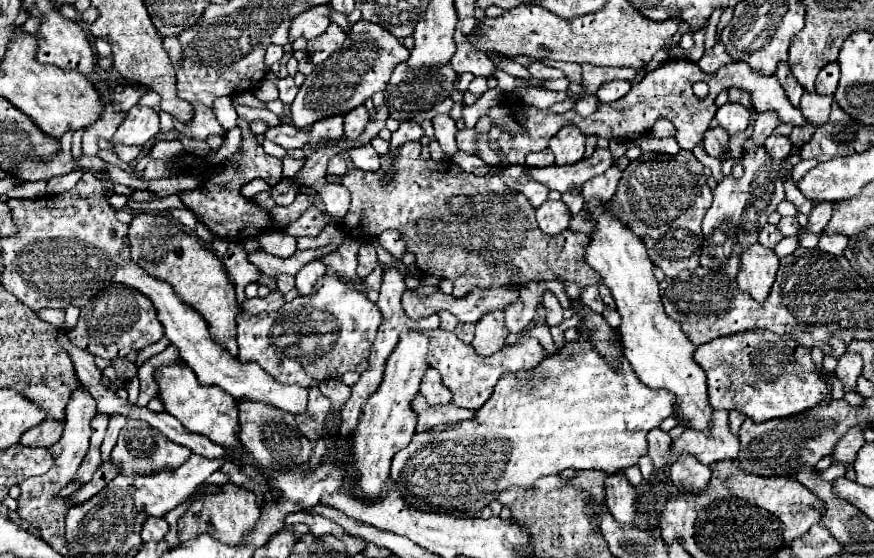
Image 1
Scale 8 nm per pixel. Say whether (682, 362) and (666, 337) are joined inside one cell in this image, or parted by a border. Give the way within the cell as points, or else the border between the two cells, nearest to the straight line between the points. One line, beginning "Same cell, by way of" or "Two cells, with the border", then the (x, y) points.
Same cell, by way of (673, 350)

